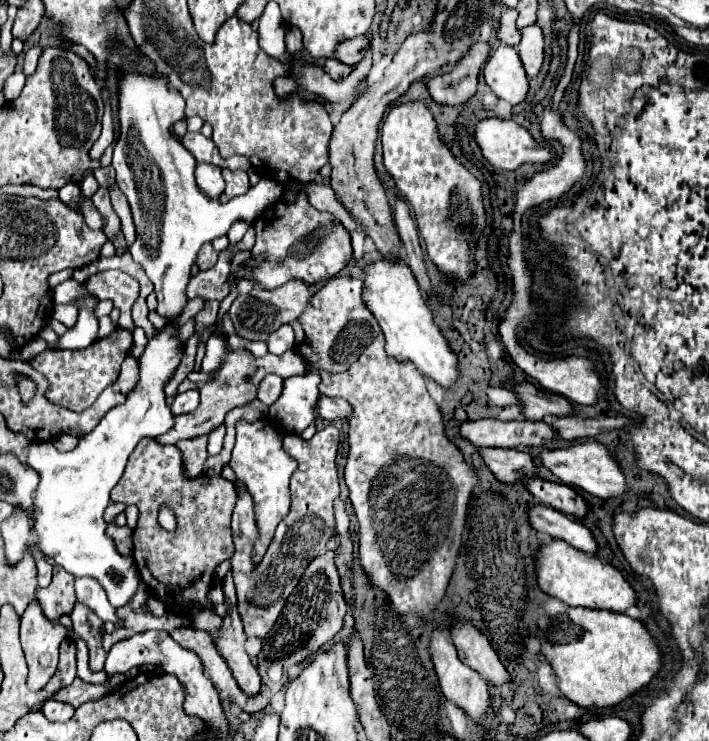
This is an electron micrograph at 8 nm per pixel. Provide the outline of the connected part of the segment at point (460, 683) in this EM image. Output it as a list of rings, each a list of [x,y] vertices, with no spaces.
[[[436,628],[432,630],[430,634],[430,644],[428,644],[428,652],[432,656],[432,664],[434,664],[434,670],[436,670],[436,676],[438,676],[438,684],[440,684],[440,690],[442,694],[456,702],[466,714],[470,714],[472,718],[482,718],[490,706],[490,696],[488,696],[488,684],[484,678],[480,678],[480,674],[472,668],[468,668],[466,664],[460,662],[456,650],[454,650],[454,644],[452,640],[448,638],[446,630],[442,628]]]

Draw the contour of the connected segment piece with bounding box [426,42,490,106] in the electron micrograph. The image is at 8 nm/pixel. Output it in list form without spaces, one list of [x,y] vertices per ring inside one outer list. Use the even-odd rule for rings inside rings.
[[[478,42],[474,44],[458,64],[446,72],[446,74],[436,74],[432,76],[426,86],[436,104],[448,104],[448,106],[458,106],[468,102],[470,96],[476,92],[476,78],[484,62],[488,60],[490,46],[488,42]]]

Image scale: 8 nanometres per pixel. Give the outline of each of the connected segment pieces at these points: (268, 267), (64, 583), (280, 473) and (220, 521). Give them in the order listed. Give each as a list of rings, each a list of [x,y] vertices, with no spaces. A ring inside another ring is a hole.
[[[298,194],[296,202],[276,202],[264,214],[254,220],[256,244],[252,256],[266,254],[264,262],[252,260],[254,282],[262,288],[278,288],[288,280],[302,280],[306,284],[318,284],[334,278],[352,260],[352,246],[348,230],[332,218],[328,212],[314,210],[306,194]]]
[[[54,566],[54,578],[48,588],[40,588],[36,592],[36,600],[42,608],[42,614],[56,622],[60,616],[70,614],[76,604],[76,592],[74,592],[74,576],[64,572],[64,568]]]
[[[264,416],[256,422],[238,420],[236,422],[236,446],[232,450],[232,460],[230,460],[230,468],[234,470],[236,478],[246,486],[246,492],[254,500],[254,516],[256,516],[256,526],[258,526],[258,540],[254,542],[254,550],[252,550],[254,564],[260,564],[274,536],[278,522],[290,510],[288,482],[290,482],[292,472],[296,470],[296,460],[292,460],[282,448],[284,430],[280,430],[278,424],[270,424],[270,422],[272,422],[270,416]]]
[[[140,440],[140,444],[136,446],[134,454],[132,454],[130,460],[128,460],[128,466],[126,466],[126,470],[124,470],[124,474],[122,474],[122,478],[120,478],[120,482],[114,486],[114,492],[112,492],[112,500],[122,502],[122,504],[126,504],[126,506],[128,506],[128,504],[138,506],[138,512],[140,512],[140,514],[138,514],[138,524],[136,524],[136,528],[134,528],[134,552],[132,552],[134,562],[136,562],[136,568],[138,568],[138,572],[140,572],[140,578],[148,584],[150,594],[152,594],[154,598],[158,598],[160,602],[164,602],[164,606],[166,606],[168,612],[176,612],[176,614],[180,614],[182,608],[188,606],[190,602],[202,602],[202,604],[212,606],[212,604],[208,602],[208,598],[206,598],[206,592],[210,590],[212,576],[214,576],[214,568],[216,568],[218,564],[222,564],[224,560],[230,560],[230,556],[232,556],[232,552],[234,552],[234,542],[232,542],[232,532],[230,532],[230,516],[232,516],[232,510],[234,510],[234,506],[236,506],[236,490],[234,490],[234,486],[232,486],[228,480],[224,480],[222,476],[210,478],[210,476],[202,474],[202,476],[198,476],[198,478],[194,478],[194,480],[188,480],[182,472],[184,472],[184,468],[182,468],[182,454],[180,454],[180,450],[176,450],[176,446],[162,446],[162,444],[158,444],[156,440]],[[160,504],[166,504],[166,506],[170,506],[170,508],[174,510],[176,520],[178,520],[176,532],[166,532],[166,530],[158,524],[158,508],[160,508]]]

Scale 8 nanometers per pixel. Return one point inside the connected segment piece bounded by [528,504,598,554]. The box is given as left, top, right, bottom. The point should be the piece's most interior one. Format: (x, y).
(545, 520)

